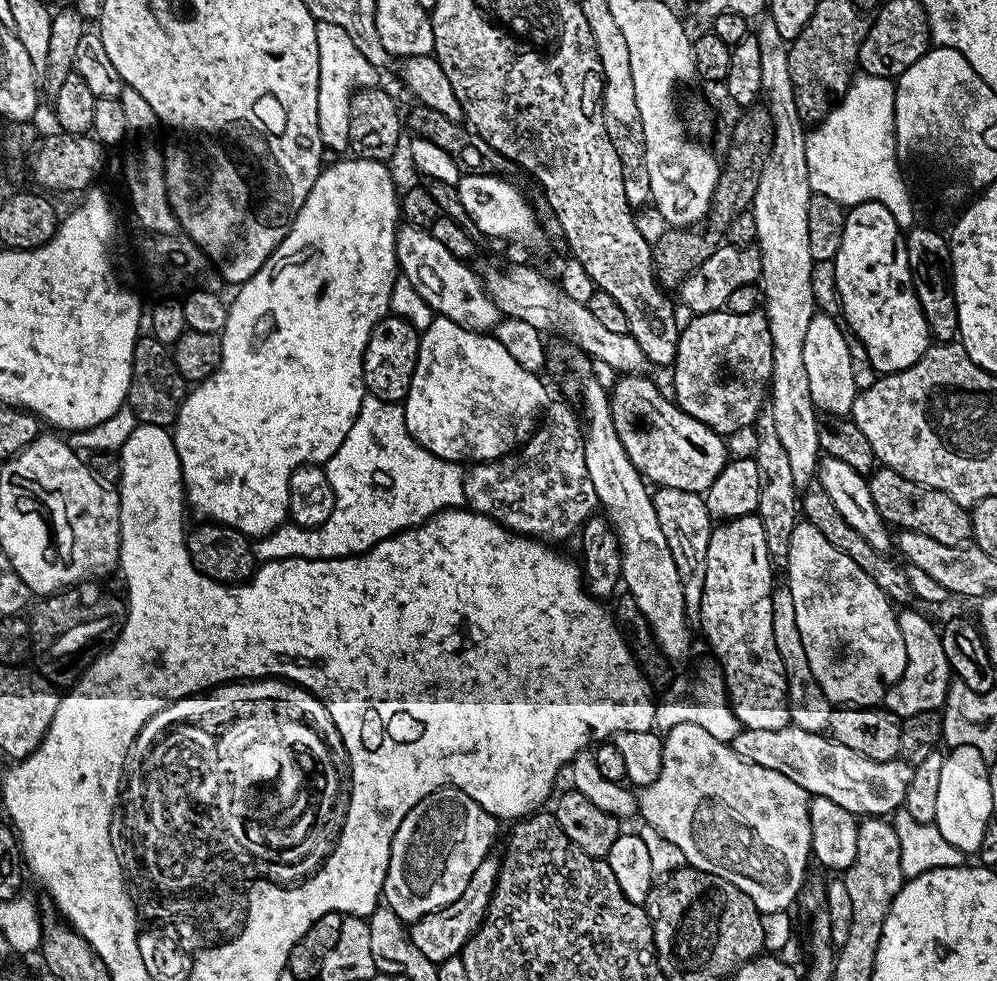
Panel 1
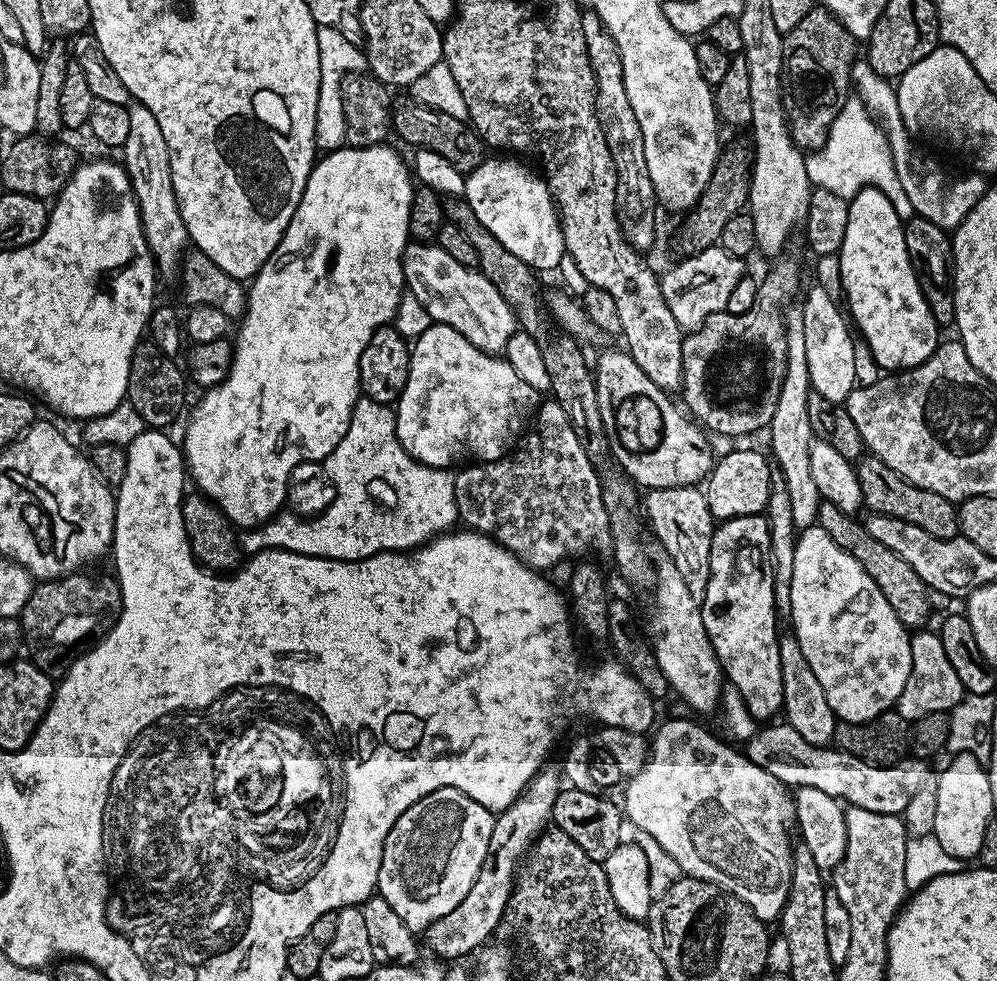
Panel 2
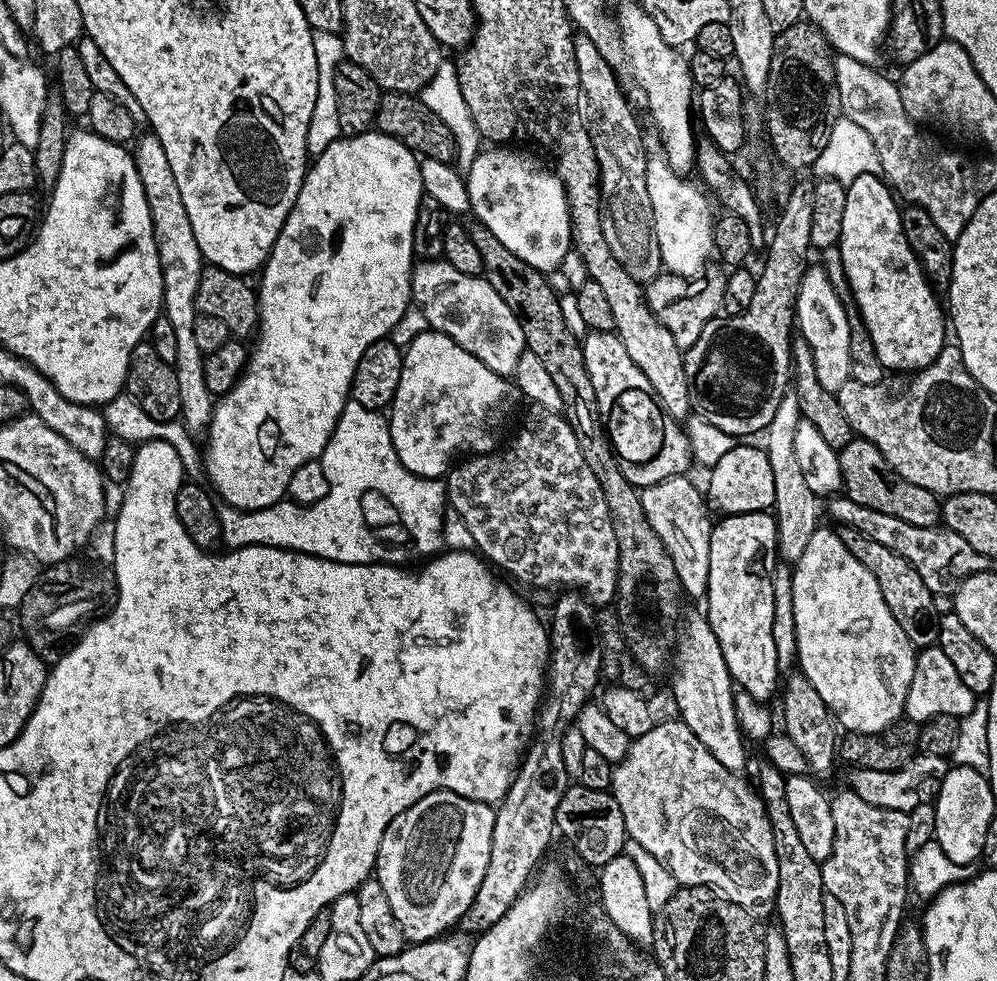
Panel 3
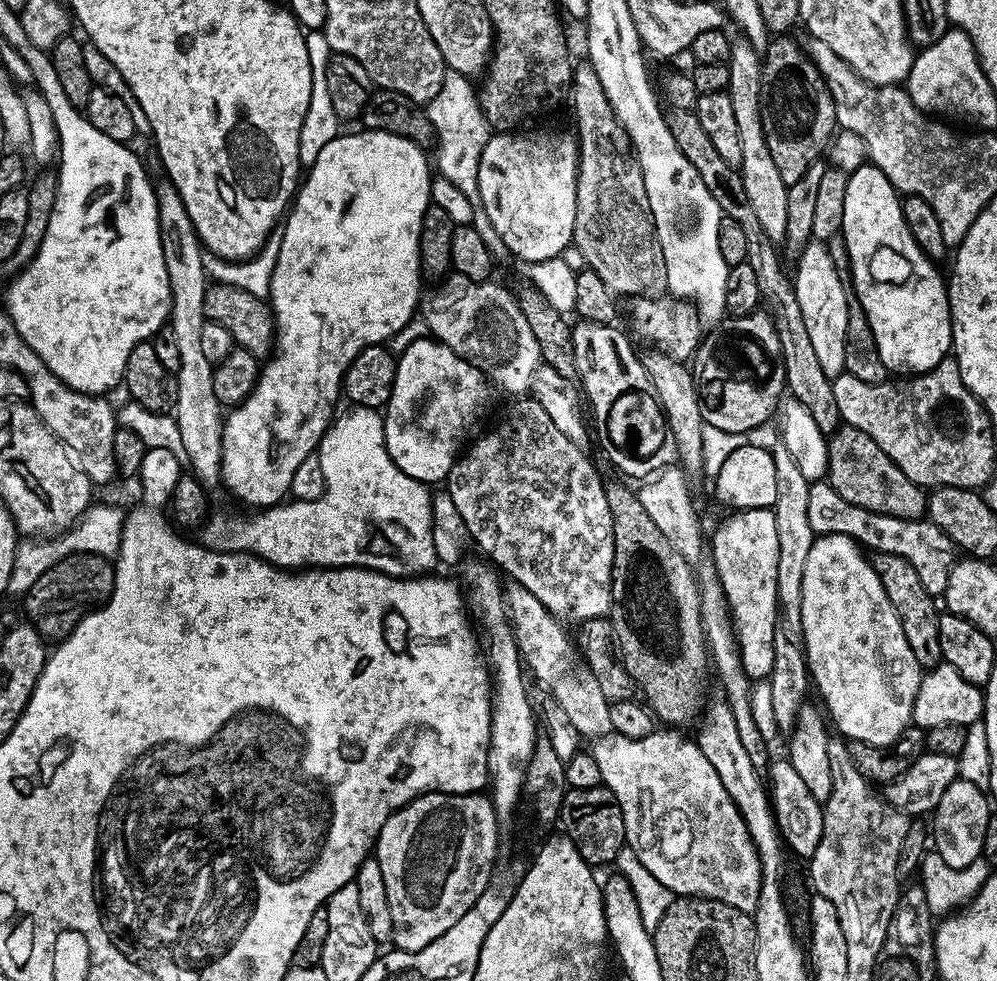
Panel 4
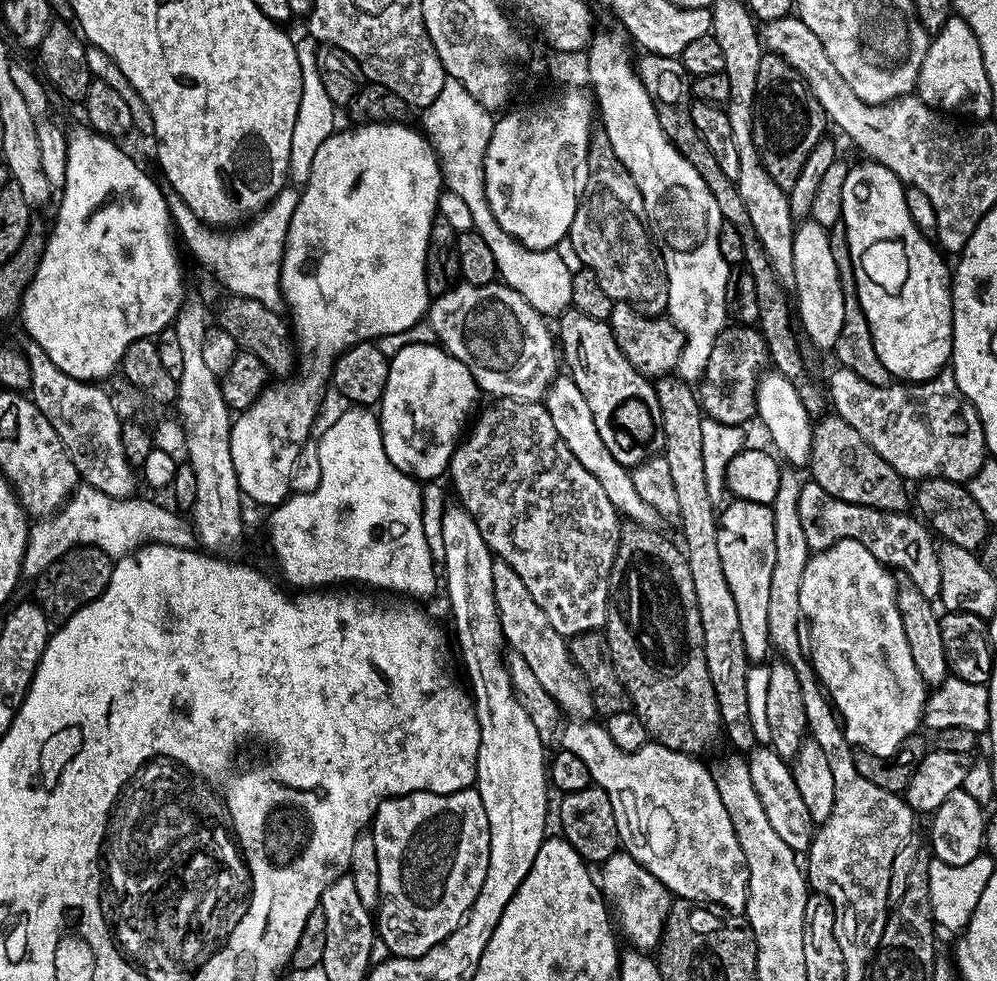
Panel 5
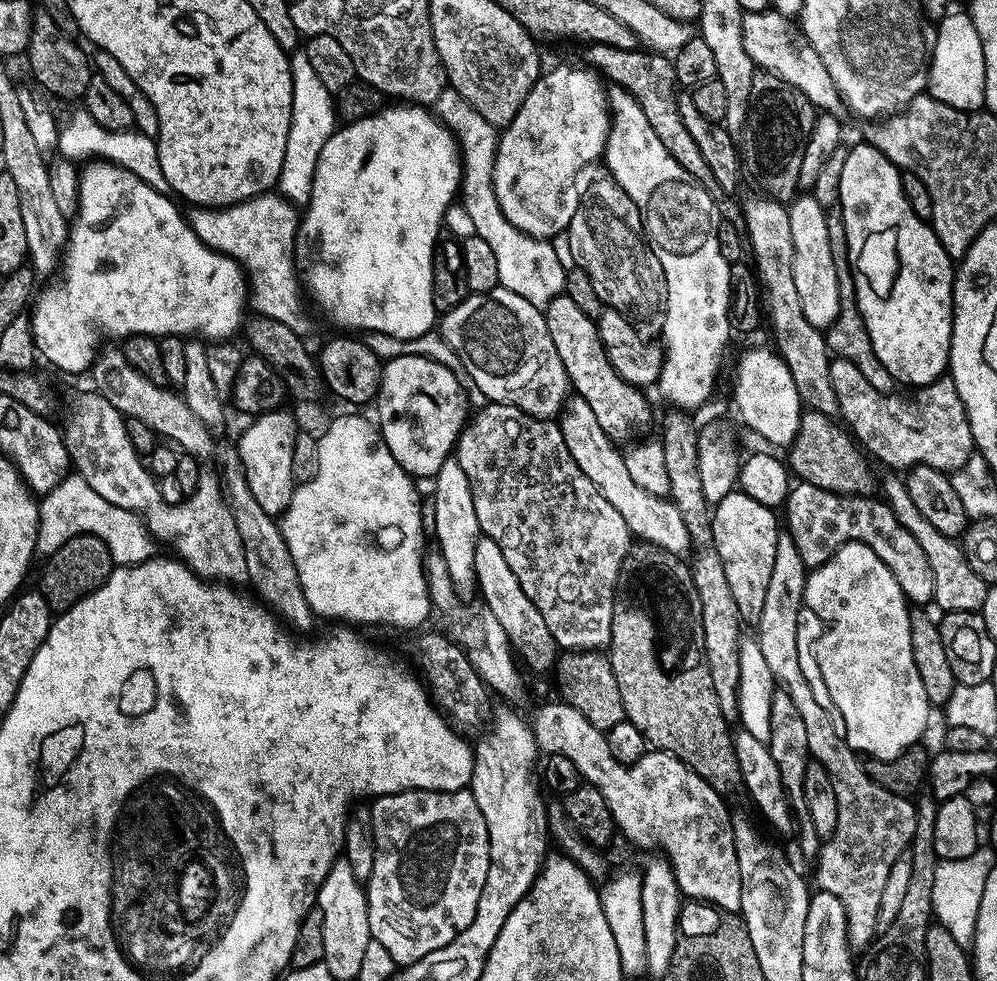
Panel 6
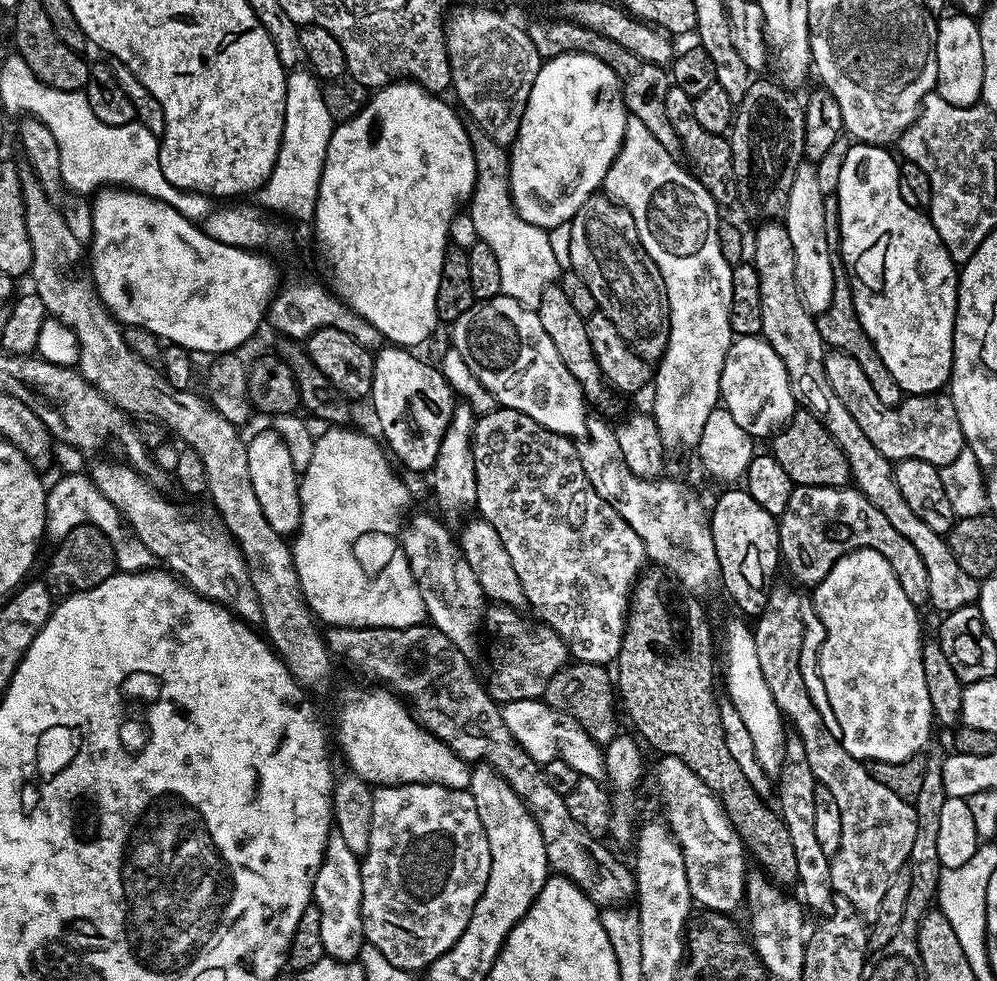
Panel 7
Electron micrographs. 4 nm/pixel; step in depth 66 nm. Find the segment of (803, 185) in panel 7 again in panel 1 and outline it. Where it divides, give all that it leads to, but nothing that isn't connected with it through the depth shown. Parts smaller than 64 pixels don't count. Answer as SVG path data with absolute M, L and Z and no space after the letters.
M817 314L806 329L806 343L802 346L802 359L806 365L806 379L810 381L810 398L821 413L832 418L844 418L851 413L856 393L854 366L850 362L849 337L835 316Z

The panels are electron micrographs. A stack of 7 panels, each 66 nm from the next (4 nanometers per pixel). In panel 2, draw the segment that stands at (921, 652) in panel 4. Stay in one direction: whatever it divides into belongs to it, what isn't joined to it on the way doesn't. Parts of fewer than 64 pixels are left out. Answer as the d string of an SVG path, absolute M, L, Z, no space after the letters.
M821 503L816 515L816 524L822 530L826 530L826 534L830 534L830 538L834 538L834 542L838 542L838 546L842 546L842 550L846 550L846 554L853 556L858 562L858 566L862 566L862 570L866 570L866 574L870 574L870 578L874 578L878 590L882 590L886 602L890 602L894 614L898 614L898 618L905 628L920 630L927 625L924 623L927 622L928 616L932 612L928 601L929 588L922 582L922 578L918 578L918 574L914 574L910 562L902 562L902 558L898 558L898 554L894 554L894 550L882 546L882 542L878 542L878 538L874 538L870 534L870 530L866 530L864 523L855 515L844 513L832 503Z

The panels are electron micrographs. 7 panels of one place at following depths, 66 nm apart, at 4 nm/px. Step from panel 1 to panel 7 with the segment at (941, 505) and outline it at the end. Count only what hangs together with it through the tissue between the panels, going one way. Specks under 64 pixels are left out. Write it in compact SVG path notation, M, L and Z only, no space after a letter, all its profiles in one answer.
M797 407L792 419L771 437L770 442L771 456L776 459L778 466L782 466L782 470L786 470L786 474L790 474L793 485L843 488L849 483L846 454L842 454L826 426L822 426L822 422L818 422L818 418L814 418L814 414L807 408Z

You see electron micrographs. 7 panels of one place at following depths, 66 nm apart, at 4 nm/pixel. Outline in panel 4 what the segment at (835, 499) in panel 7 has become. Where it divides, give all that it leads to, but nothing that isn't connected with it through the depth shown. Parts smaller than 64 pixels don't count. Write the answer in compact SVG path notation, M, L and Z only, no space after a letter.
M827 482L809 483L808 489L810 490L808 517L813 533L822 536L842 534L872 552L898 554L898 558L906 558L906 562L910 562L910 566L918 570L918 578L922 578L922 586L926 586L930 595L934 597L944 594L950 570L958 559L958 547L941 528L934 526L931 520L927 518L903 520L871 512L862 506L854 506L846 502L846 498L838 495Z

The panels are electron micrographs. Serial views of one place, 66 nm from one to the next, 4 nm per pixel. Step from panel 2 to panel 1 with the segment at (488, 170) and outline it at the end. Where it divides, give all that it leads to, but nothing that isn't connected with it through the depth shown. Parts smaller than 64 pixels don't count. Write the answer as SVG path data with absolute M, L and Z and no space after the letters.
M461 175L456 185L458 198L465 208L466 214L474 218L476 232L485 232L488 236L497 236L504 240L521 240L524 244L536 244L545 239L544 229L540 225L537 213L532 213L524 196L511 184L510 179L503 175L497 176L466 176Z

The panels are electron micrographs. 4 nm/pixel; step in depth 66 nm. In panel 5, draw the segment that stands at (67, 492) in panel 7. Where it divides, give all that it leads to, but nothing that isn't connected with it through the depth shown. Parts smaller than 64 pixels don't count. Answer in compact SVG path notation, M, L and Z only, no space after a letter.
M79 483L63 507L48 517L37 519L30 527L26 550L20 567L23 579L35 580L54 562L72 548L79 545L92 545L103 550L113 560L135 552L140 545L153 542L183 547L183 539L178 536L195 535L191 521L174 511L146 498L127 496L116 499L104 494L96 487Z

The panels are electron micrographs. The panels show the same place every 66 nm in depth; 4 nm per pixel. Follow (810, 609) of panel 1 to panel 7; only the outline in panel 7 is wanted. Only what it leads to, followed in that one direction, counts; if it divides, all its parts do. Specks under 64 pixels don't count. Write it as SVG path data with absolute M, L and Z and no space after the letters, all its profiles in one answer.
M859 548L853 552L848 552L842 558L838 558L838 562L834 562L834 566L826 574L826 578L822 578L822 582L815 585L810 592L812 598L812 607L814 615L820 619L820 624L824 627L824 641L820 644L820 684L824 687L824 696L828 699L827 711L832 711L831 719L836 719L835 727L838 729L840 740L844 744L844 749L852 755L855 760L867 762L869 760L877 760L878 762L906 762L906 758L911 756L919 756L929 747L928 739L932 736L932 728L934 729L934 717L932 707L930 706L930 693L926 690L926 674L922 674L922 646L924 640L920 636L920 616L917 605L910 602L910 598L906 598L906 590L902 590L902 582L898 582L898 578L894 574L894 570L890 566L890 562L882 554L878 554L878 550L870 550L869 548Z

